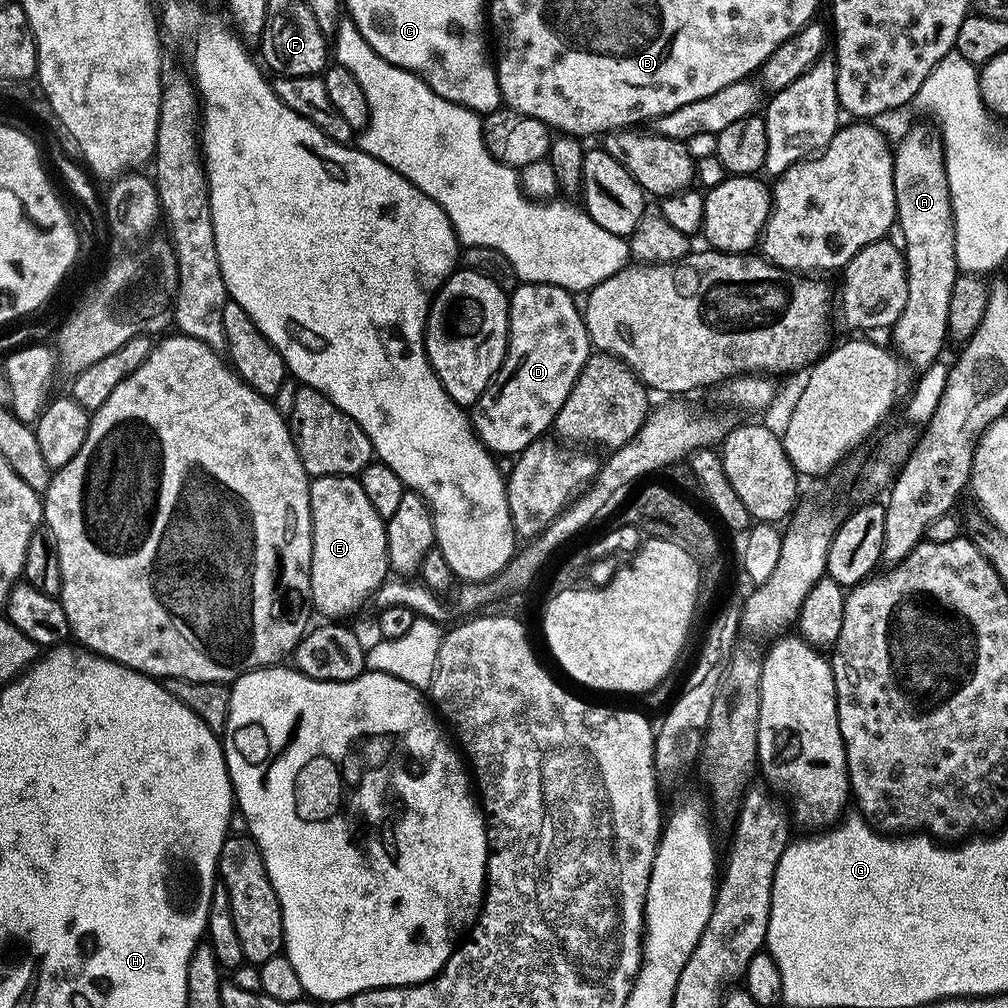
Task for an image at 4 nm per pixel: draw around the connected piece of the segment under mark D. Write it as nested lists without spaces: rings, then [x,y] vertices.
[[[521,283],[519,287],[510,296],[508,353],[504,365],[493,378],[486,394],[482,394],[470,412],[473,429],[481,444],[500,458],[519,456],[534,441],[545,439],[553,431],[558,414],[566,406],[570,394],[578,387],[582,370],[594,354],[581,305],[576,305],[577,297],[573,293],[553,284]]]

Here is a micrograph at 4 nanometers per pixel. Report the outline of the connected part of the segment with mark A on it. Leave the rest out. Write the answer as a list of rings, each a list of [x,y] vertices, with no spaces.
[[[916,128],[904,136],[904,141],[894,148],[893,166],[894,190],[897,196],[898,232],[904,235],[903,251],[906,253],[906,275],[908,278],[908,299],[902,318],[898,318],[896,327],[890,336],[896,343],[895,351],[905,361],[912,360],[916,368],[928,368],[940,356],[944,348],[944,339],[949,339],[948,319],[950,318],[950,298],[958,269],[955,256],[955,218],[951,206],[951,194],[947,184],[947,170],[944,166],[944,145],[941,137],[928,128]]]

